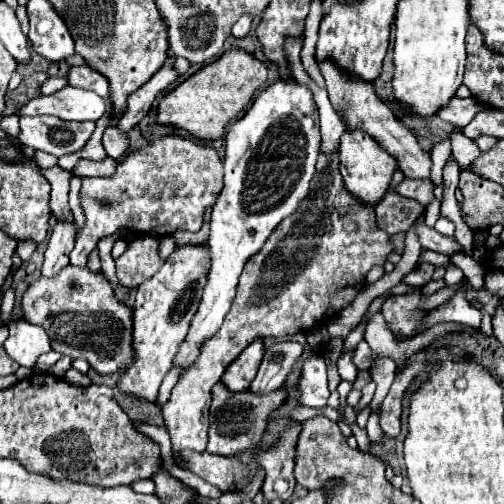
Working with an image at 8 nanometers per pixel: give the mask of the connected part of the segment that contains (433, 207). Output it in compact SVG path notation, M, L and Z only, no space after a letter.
M436 198L433 199L432 203L430 203L428 207L426 207L425 209L426 224L429 227L433 227L436 221L440 218L440 207L441 203Z

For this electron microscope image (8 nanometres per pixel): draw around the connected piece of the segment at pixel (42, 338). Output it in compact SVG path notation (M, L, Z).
M14 319L8 323L10 337L4 343L6 353L24 367L34 367L38 355L50 351L48 335L42 327L28 323L26 319Z

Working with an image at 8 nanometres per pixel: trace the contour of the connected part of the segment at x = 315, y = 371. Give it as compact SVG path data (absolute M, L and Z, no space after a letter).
M314 355L304 363L302 379L298 383L302 393L302 405L306 407L326 407L328 401L327 366L324 357Z

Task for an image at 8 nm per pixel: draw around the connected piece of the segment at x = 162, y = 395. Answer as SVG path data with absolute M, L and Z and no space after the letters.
M172 366L172 368L169 370L162 384L160 385L158 397L156 399L157 406L162 406L164 403L166 403L166 401L168 401L171 391L179 379L180 373L181 370L175 366Z

